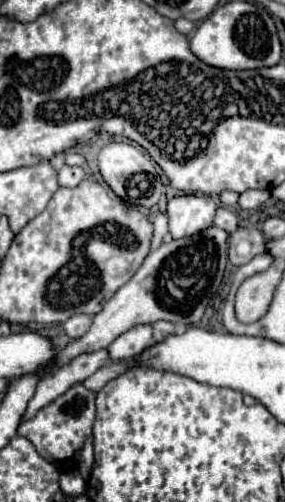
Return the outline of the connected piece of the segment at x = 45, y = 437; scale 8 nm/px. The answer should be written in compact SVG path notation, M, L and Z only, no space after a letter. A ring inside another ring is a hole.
M82 382L70 386L64 394L60 394L54 402L44 406L32 420L26 420L18 434L30 438L34 448L42 458L46 458L52 464L70 462L78 456L82 450L86 438L92 434L92 424L96 418L96 392L88 390Z

